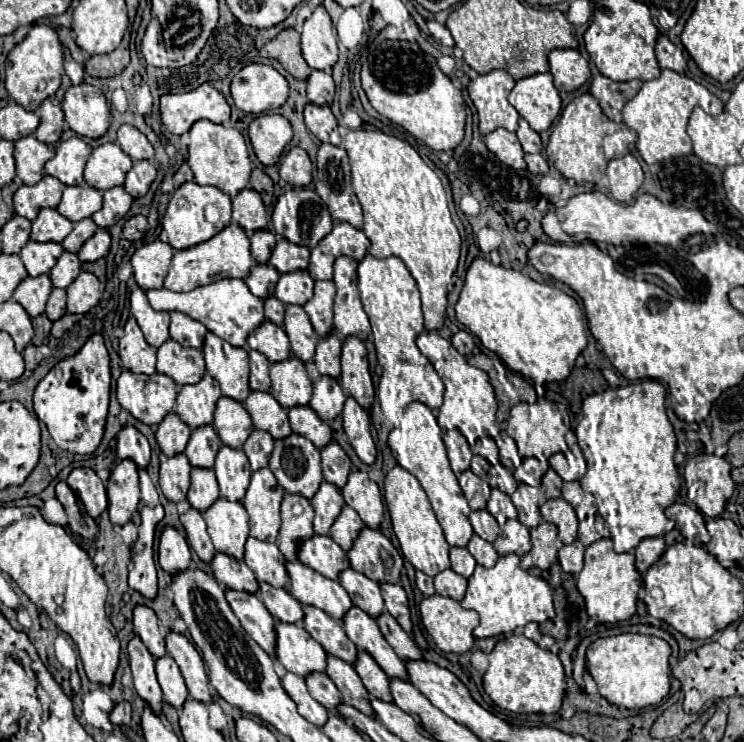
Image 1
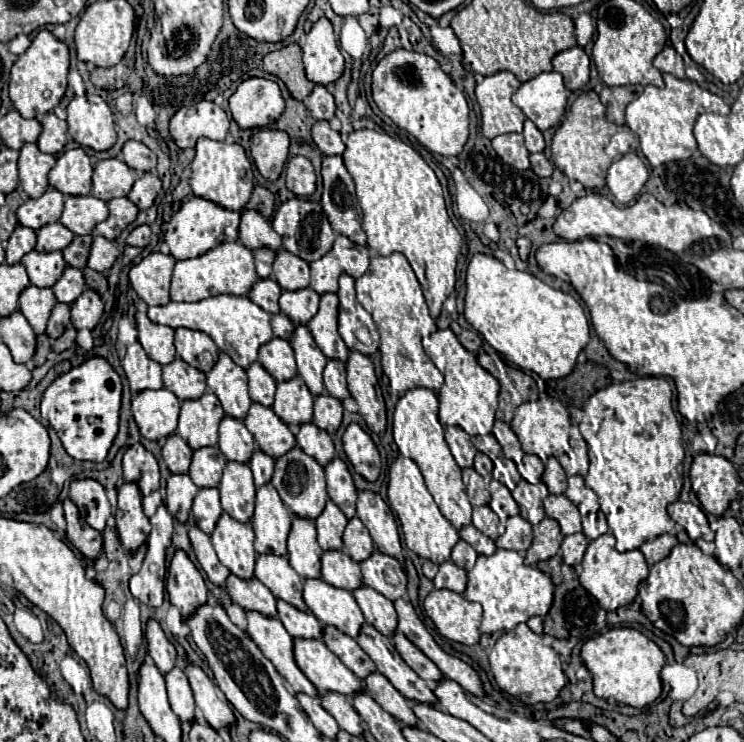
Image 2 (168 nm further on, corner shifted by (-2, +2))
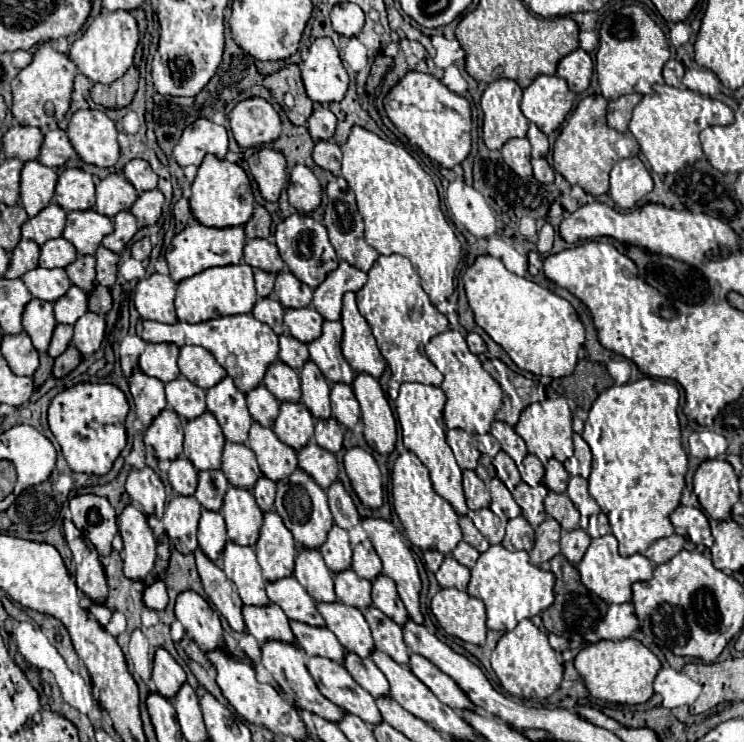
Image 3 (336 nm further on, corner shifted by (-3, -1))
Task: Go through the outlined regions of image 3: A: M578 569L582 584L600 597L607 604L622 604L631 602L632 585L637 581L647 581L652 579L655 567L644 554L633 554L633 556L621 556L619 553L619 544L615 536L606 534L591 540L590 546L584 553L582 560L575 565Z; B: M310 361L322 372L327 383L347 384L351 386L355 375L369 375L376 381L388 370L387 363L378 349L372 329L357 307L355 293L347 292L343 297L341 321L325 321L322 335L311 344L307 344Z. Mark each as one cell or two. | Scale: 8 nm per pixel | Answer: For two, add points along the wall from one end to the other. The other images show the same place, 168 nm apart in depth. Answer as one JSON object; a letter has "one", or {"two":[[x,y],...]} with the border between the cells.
{"A":"one","B":{"two":[[341,321],[341,355],[355,374]]}}

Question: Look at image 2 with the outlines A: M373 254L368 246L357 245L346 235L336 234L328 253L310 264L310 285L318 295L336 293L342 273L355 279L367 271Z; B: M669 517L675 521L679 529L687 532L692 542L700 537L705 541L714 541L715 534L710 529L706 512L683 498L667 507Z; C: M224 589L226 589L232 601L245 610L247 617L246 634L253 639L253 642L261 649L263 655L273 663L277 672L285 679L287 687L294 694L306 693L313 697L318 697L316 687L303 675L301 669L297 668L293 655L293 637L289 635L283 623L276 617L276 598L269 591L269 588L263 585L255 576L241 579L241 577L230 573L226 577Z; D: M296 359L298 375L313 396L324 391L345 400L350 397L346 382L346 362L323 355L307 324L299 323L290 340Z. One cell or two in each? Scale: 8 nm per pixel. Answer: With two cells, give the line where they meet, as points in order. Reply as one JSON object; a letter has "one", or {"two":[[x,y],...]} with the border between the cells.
{"A":"one","B":"one","C":{"two":[[245,610],[256,609],[265,614],[275,616]]},"D":{"two":[[328,359],[321,373],[325,390]]}}

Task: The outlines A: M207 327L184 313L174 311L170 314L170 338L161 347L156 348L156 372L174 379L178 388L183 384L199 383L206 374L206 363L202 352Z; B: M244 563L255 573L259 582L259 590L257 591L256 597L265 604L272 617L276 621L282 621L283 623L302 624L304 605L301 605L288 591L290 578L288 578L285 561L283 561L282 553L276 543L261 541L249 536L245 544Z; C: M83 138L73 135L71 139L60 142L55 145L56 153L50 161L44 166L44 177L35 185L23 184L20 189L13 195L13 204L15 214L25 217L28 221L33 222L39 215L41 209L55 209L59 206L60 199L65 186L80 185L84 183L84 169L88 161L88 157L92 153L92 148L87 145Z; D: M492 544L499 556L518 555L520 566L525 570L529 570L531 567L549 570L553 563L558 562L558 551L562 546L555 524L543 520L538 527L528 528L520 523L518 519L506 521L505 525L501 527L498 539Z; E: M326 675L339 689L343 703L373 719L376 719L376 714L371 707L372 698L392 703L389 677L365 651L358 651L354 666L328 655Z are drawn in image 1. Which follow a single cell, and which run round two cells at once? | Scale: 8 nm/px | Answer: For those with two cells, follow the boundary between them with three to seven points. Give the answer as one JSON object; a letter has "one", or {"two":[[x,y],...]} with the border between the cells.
{"A":{"two":[[169,338],[176,340],[185,347],[201,350]]},"B":{"two":[[259,582],[268,582],[275,587],[287,588]]},"C":{"two":[[44,174],[50,174],[66,185]]},"D":{"two":[[530,528],[530,549],[519,559]]},"E":{"two":[[354,666],[356,674],[371,698]]}}

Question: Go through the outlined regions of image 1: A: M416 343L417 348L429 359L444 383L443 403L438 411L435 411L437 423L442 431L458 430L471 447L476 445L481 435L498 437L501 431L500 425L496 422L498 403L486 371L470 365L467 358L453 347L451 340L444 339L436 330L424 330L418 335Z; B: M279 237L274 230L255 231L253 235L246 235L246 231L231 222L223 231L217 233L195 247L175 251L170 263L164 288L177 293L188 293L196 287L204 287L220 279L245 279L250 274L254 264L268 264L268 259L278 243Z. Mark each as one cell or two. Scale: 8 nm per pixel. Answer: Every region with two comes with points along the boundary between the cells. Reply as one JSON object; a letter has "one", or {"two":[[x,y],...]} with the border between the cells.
{"A":"one","B":{"two":[[250,236],[250,255],[256,263]]}}

